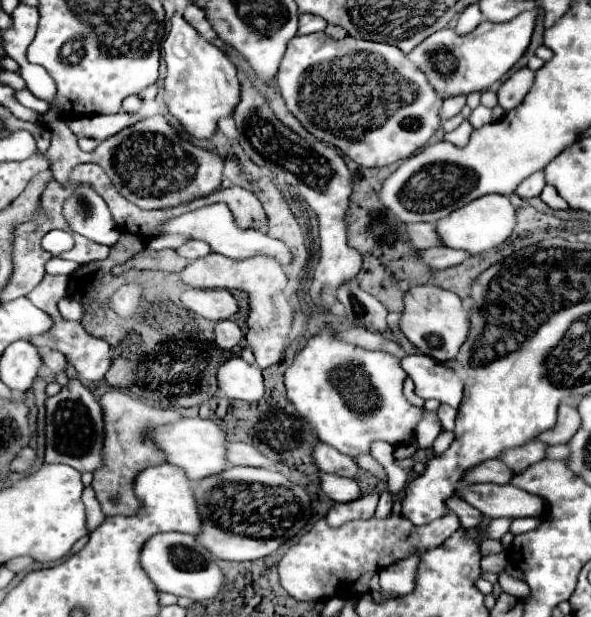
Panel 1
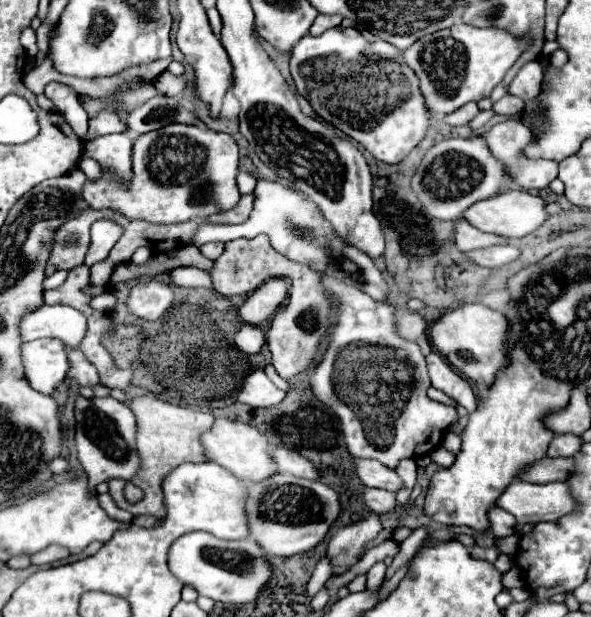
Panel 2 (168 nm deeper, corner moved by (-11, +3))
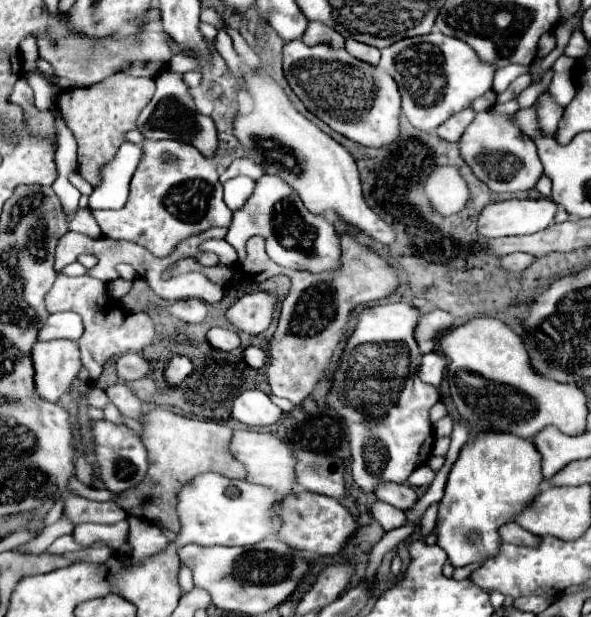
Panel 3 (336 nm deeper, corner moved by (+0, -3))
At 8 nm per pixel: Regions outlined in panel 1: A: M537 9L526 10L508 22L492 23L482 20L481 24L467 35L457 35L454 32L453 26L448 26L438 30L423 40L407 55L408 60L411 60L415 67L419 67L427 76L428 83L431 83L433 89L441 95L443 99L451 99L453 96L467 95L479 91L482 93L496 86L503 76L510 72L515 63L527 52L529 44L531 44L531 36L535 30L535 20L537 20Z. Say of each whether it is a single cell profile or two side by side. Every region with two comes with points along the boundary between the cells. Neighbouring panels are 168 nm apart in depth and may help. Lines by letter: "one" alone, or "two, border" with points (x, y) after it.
A: one

